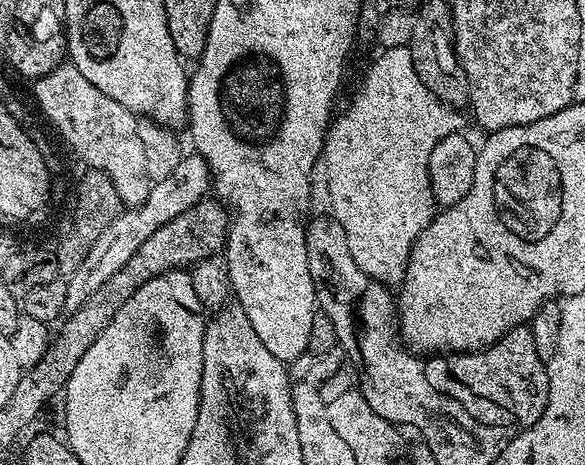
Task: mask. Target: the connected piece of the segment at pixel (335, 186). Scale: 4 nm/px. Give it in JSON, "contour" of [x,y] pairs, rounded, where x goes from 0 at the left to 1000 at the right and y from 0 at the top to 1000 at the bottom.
{"contour":[[[701,101],[656,103],[634,138],[607,217],[586,252],[564,269],[549,338],[559,359],[559,422],[566,428],[564,462],[583,477],[597,512],[597,546],[619,585],[648,611],[682,615],[696,591],[696,559],[709,514],[733,488],[747,462],[744,419],[733,391],[733,331],[754,297],[786,282],[793,271],[790,239],[756,224],[713,168]]]}

